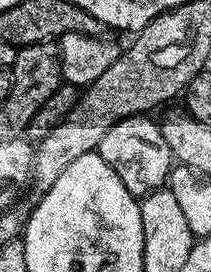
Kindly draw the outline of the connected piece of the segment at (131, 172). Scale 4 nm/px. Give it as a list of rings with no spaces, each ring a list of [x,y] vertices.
[[[141,115],[114,123],[114,127],[110,127],[106,135],[102,135],[98,150],[100,157],[106,159],[110,167],[114,167],[114,175],[118,175],[120,180],[120,188],[130,191],[137,199],[155,189],[165,188],[174,164],[170,147],[166,147],[166,139],[162,139],[160,126],[155,120],[152,122],[152,119],[151,116]]]

